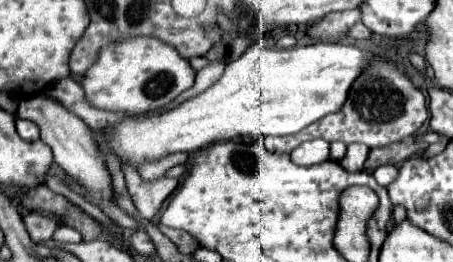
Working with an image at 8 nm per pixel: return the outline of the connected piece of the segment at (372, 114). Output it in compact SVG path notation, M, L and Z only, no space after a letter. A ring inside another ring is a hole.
M374 60L366 72L354 82L350 96L344 108L336 114L328 114L326 118L310 124L302 132L294 136L280 138L264 138L264 144L270 152L292 152L298 144L306 140L324 138L328 142L340 140L344 144L360 142L368 148L380 148L394 142L400 142L420 130L420 126L428 120L428 104L426 96L410 82L402 68L396 68L390 60Z

